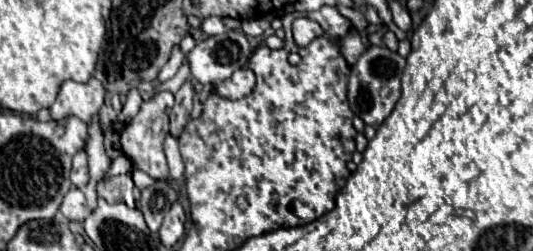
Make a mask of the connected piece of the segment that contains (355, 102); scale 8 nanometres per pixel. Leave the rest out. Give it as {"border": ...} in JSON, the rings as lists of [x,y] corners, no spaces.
{"border":[[[371,45],[351,67],[349,73],[349,105],[355,115],[359,115],[367,125],[381,125],[389,113],[393,111],[399,95],[401,95],[401,73],[405,69],[405,59],[387,49]]]}

